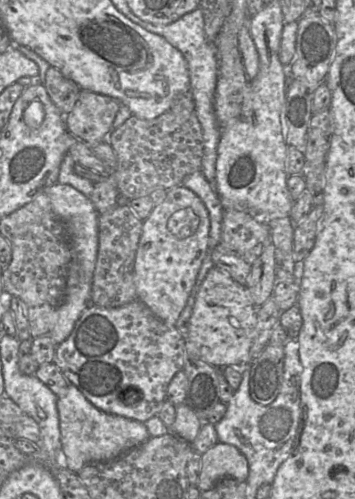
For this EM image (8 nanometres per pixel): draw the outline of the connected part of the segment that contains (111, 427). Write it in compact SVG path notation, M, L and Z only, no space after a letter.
M73 385L66 388L63 396L58 396L57 409L65 465L74 473L89 463L113 460L150 438L143 422L97 409Z

